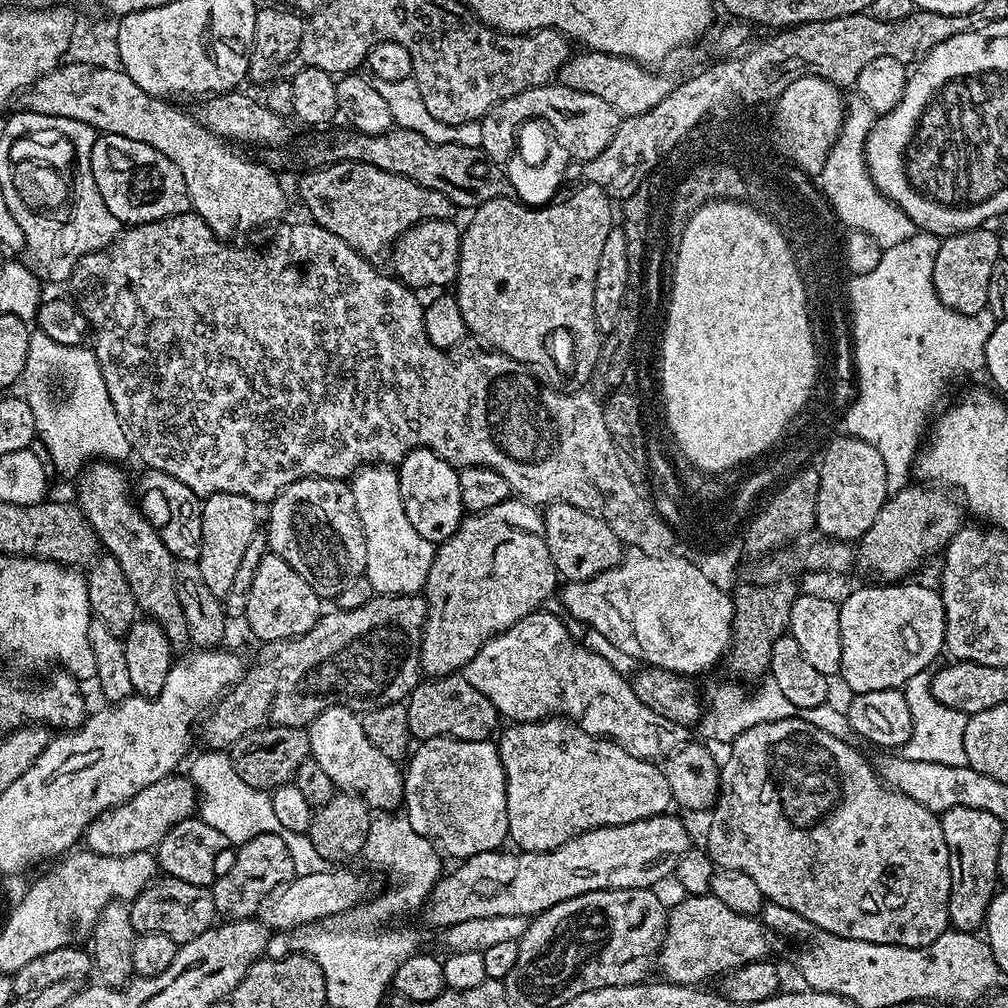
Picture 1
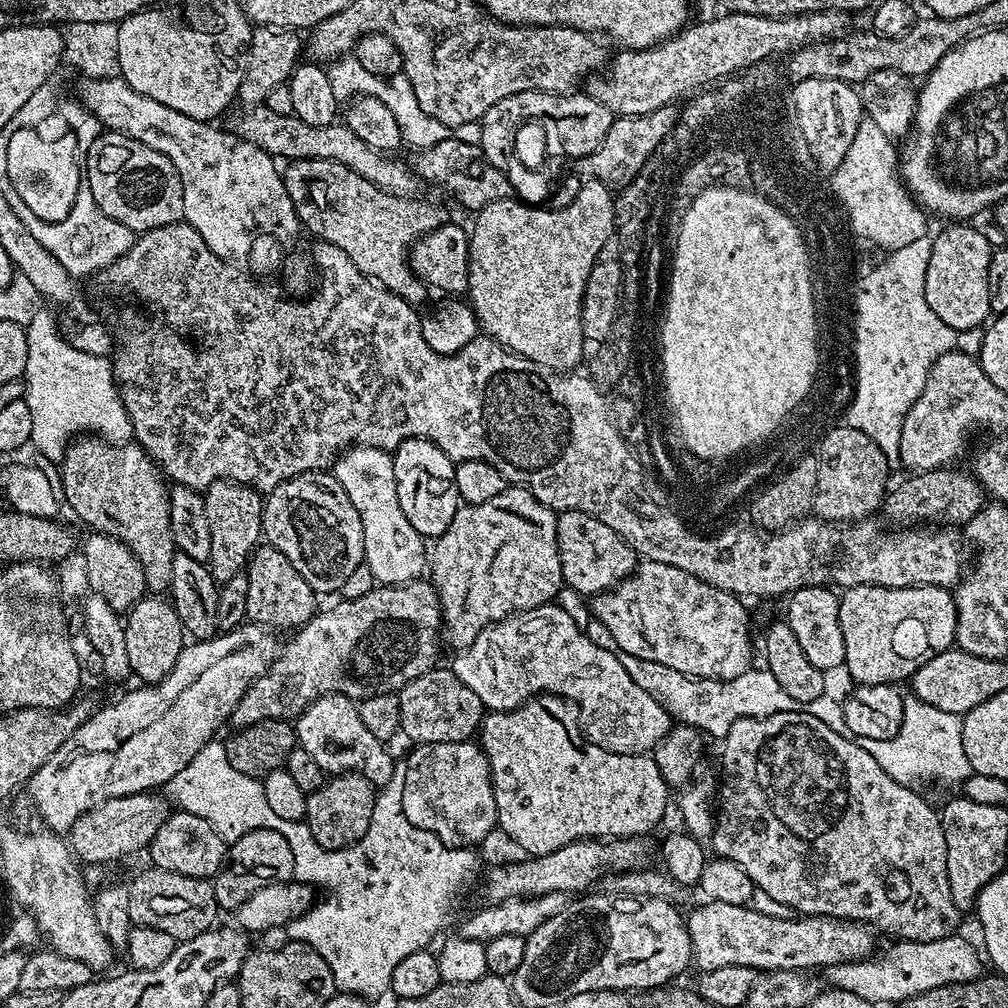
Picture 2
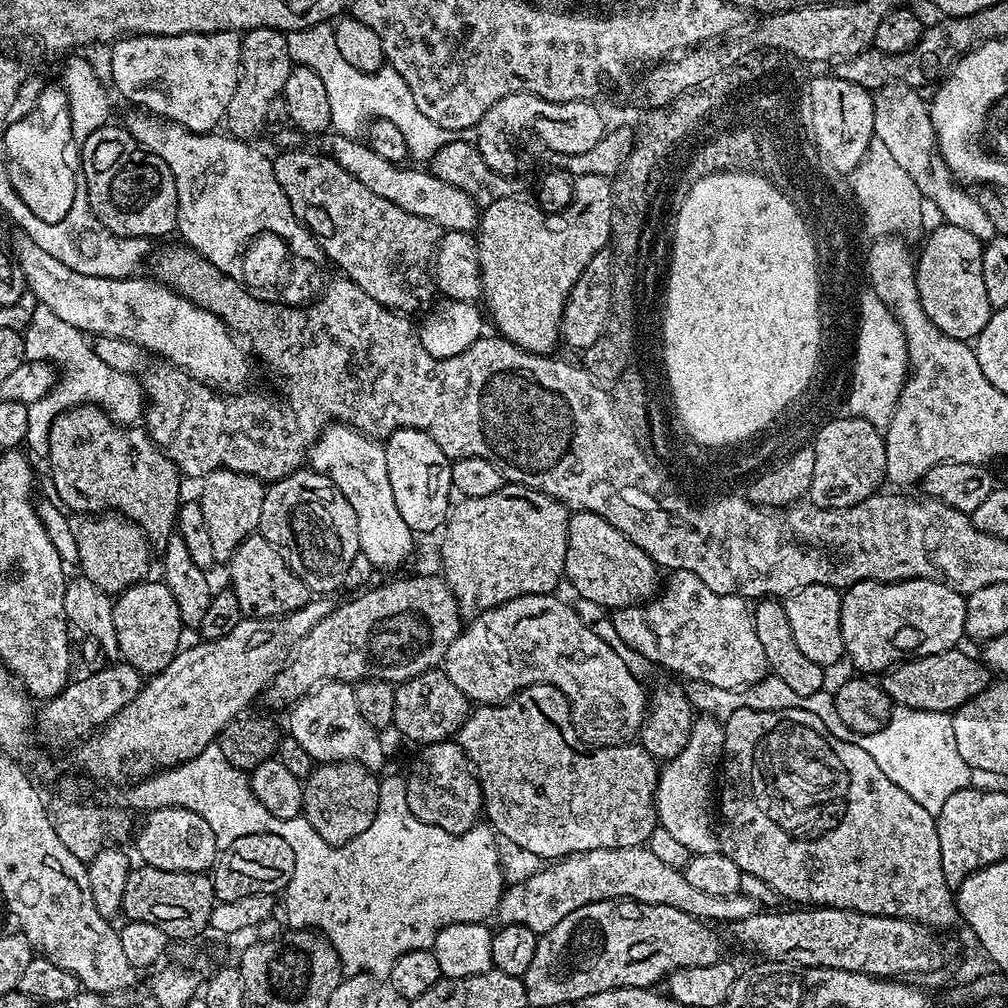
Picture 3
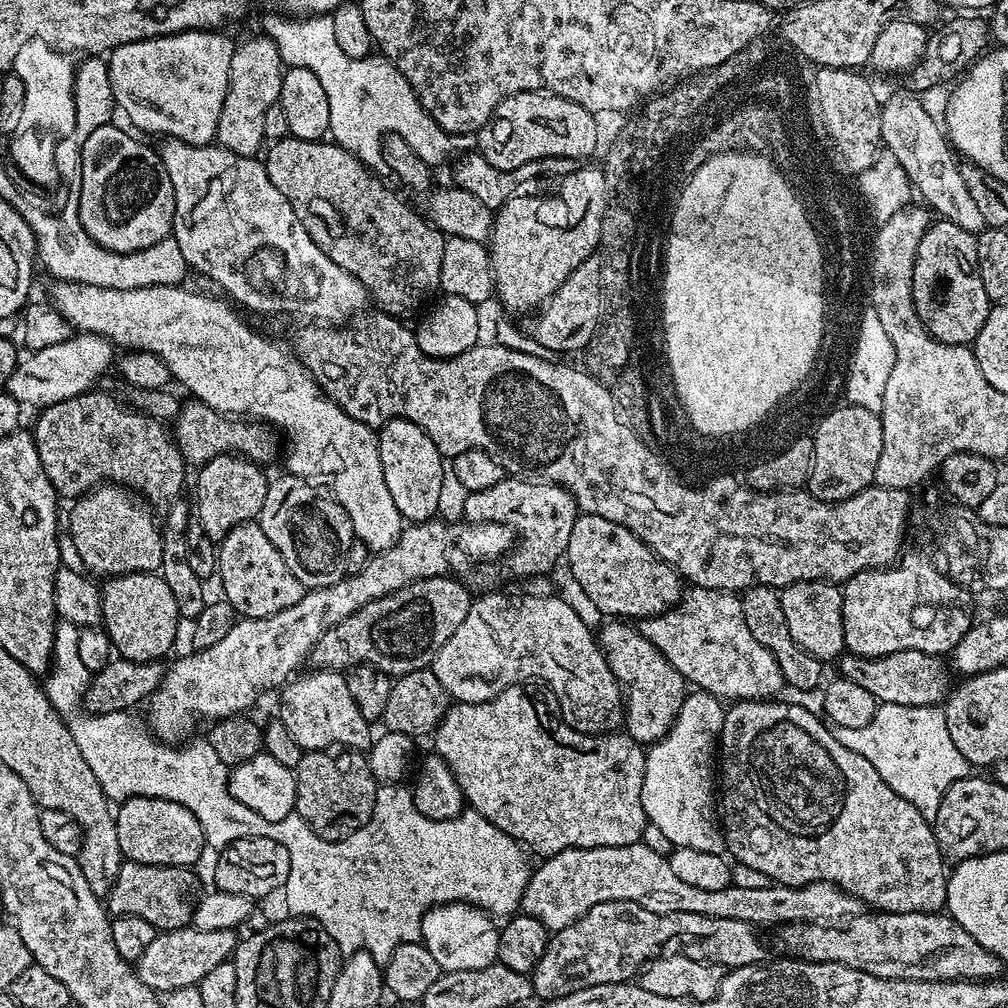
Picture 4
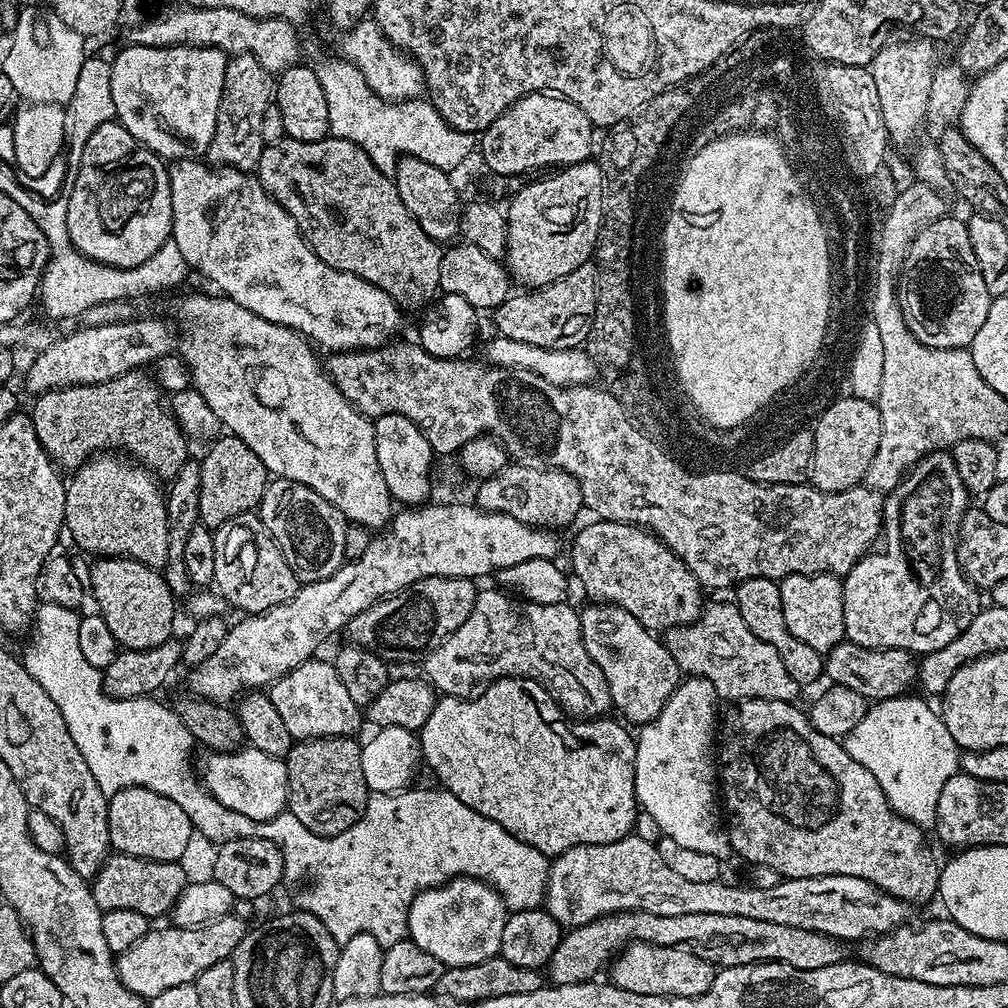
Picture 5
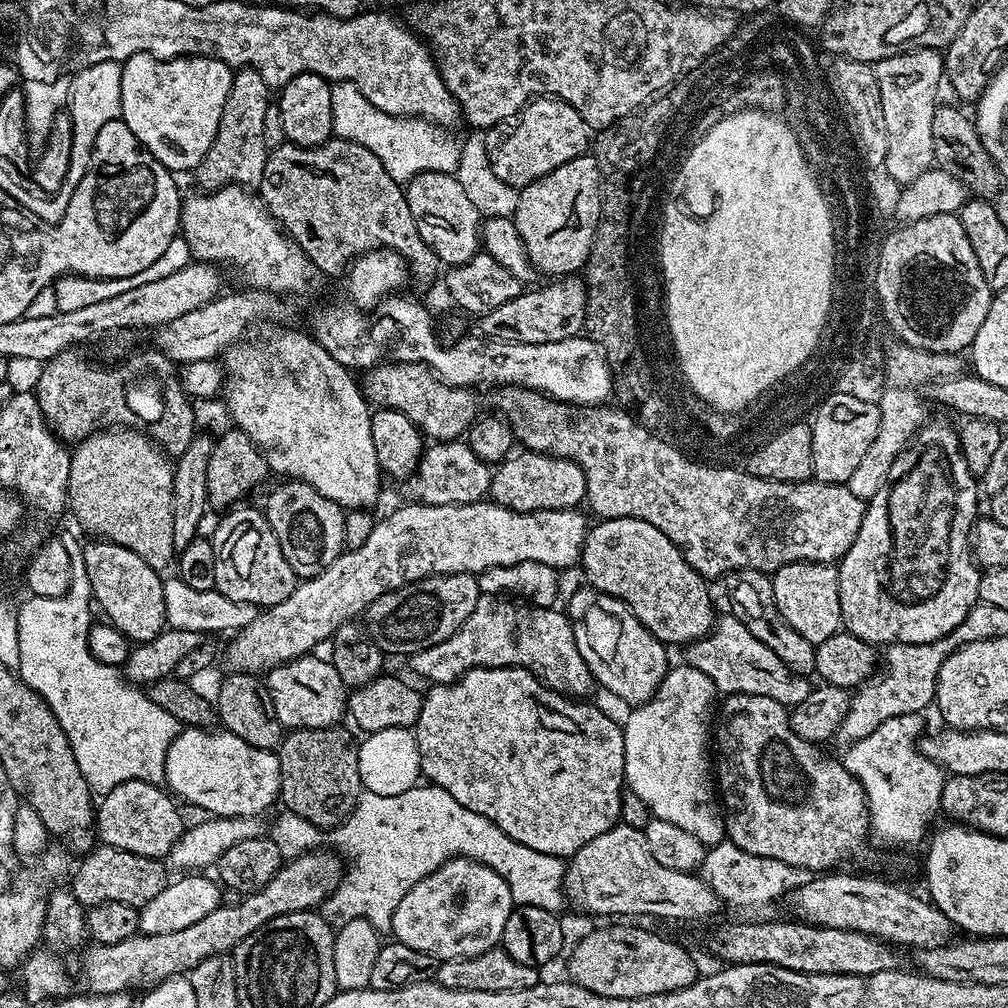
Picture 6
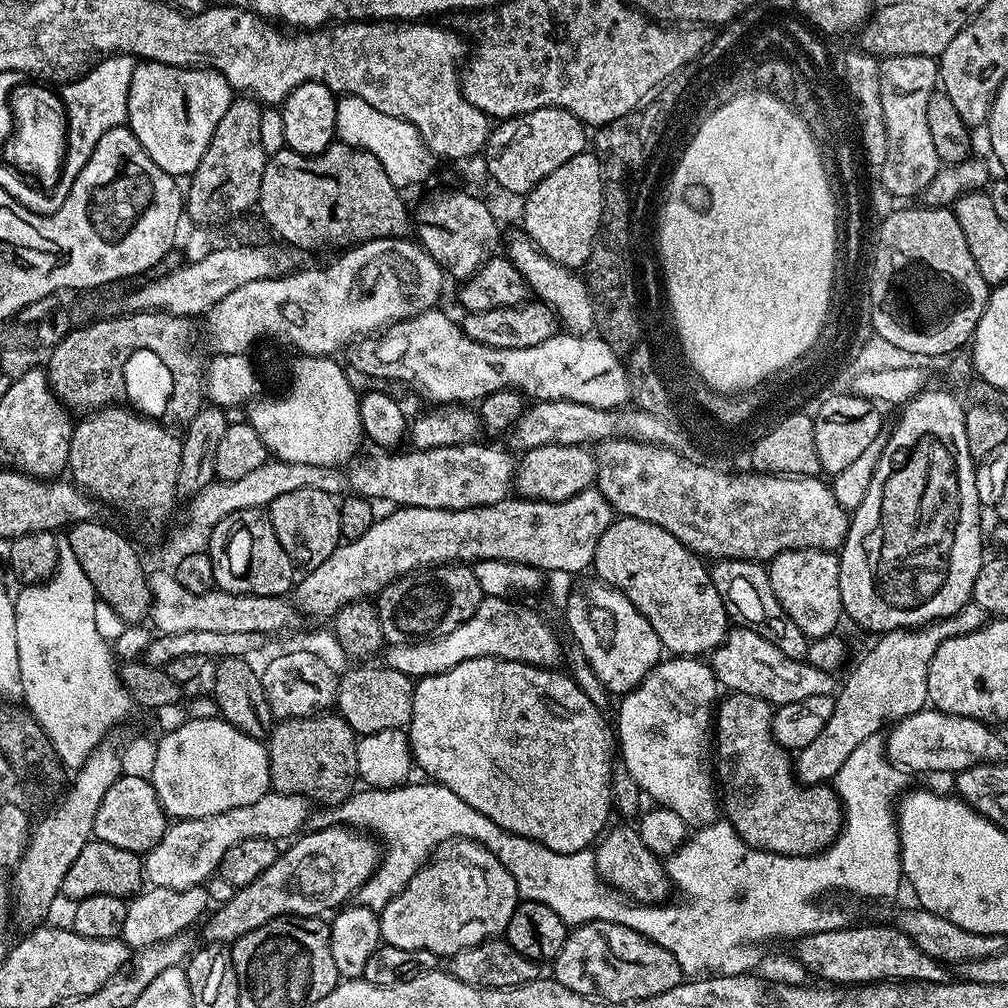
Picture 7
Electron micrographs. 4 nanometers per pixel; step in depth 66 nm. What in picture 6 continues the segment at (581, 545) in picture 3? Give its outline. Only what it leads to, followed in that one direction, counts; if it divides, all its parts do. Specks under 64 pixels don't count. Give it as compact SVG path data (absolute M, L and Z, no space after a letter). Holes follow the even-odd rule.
M638 518L601 519L596 523L588 529L578 561L591 587L618 598L666 646L687 646L713 631L709 581L697 574L662 530Z

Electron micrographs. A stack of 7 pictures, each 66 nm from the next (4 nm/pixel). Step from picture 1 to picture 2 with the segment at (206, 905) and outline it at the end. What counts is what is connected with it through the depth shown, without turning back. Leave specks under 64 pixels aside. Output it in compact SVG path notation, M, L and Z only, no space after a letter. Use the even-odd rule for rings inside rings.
M148 866L145 872L130 880L128 893L133 925L154 926L154 930L170 934L177 942L198 938L198 934L209 931L217 923L216 886L211 879L190 878L186 874Z

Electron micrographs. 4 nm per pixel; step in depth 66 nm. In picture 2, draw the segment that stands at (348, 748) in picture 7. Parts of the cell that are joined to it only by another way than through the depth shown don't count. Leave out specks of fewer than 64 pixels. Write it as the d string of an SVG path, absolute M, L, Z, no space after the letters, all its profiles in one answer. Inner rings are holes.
M341 772L307 795L304 823L323 849L344 849L360 841L369 829L375 793L375 787L357 772Z

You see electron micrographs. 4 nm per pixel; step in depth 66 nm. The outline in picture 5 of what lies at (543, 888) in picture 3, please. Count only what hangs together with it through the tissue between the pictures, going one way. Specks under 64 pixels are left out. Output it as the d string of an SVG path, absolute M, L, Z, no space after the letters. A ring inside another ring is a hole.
M634 834L623 836L620 840L614 842L606 842L605 844L579 844L570 850L560 853L551 861L548 870L548 891L544 894L543 907L550 913L550 915L557 920L565 929L571 930L589 924L592 920L597 920L599 916L606 916L618 912L649 912L652 916L673 916L674 914L734 914L738 918L758 918L758 922L778 922L778 926L794 926L802 930L814 930L821 932L827 936L833 936L834 939L841 942L849 942L848 940L861 941L863 938L871 937L873 934L881 932L893 932L895 928L900 928L902 925L909 923L908 911L910 905L906 900L899 900L890 894L886 894L878 886L874 886L870 882L866 882L857 876L815 876L814 878L794 878L789 880L787 878L777 879L774 886L766 886L765 888L758 888L749 886L743 888L740 884L724 884L723 879L711 880L710 882L690 882L687 878L681 878L675 870L670 870L670 866L666 866L666 862L662 862L662 858L658 854L655 844L646 842L642 838L638 838Z

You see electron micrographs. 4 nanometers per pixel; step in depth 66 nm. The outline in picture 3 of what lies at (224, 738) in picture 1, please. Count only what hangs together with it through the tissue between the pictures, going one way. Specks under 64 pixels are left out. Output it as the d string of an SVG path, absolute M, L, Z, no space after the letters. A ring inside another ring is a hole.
M443 575L404 576L389 584L378 584L353 595L356 597L345 604L337 603L331 614L322 618L322 622L312 627L310 634L298 642L284 669L267 686L266 697L270 707L287 709L307 696L313 688L329 682L355 685L362 680L387 680L395 686L443 665L446 650L450 650L450 642L454 642L454 638L462 631L460 607Z

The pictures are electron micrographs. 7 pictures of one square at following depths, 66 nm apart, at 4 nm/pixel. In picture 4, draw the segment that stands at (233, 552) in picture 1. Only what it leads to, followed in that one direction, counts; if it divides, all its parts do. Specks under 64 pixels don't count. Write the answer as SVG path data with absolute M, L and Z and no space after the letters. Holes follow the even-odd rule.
M229 454L226 456L215 456L207 460L205 464L199 465L196 476L196 508L194 504L194 516L204 527L205 532L215 542L223 540L224 535L234 526L247 524L255 521L262 510L262 502L266 502L266 490L270 483L270 476L267 476L265 469L257 464L255 460L248 460L245 456Z

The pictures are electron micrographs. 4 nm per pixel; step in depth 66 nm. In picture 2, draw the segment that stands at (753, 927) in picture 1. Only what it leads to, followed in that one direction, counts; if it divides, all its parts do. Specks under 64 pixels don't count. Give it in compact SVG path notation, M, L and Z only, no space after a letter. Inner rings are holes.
M713 900L707 902L700 902L700 905L693 910L692 913L687 913L686 923L688 926L688 933L692 939L692 964L699 967L701 973L718 969L722 966L746 966L759 970L761 973L765 972L794 972L797 970L808 970L804 968L819 968L825 969L827 966L832 966L838 963L854 963L859 960L867 960L877 950L876 939L877 933L869 928L866 924L859 924L857 920L835 920L829 916L800 916L799 918L776 918L770 917L768 914L759 913L758 910L751 906L726 906L726 902L714 902Z

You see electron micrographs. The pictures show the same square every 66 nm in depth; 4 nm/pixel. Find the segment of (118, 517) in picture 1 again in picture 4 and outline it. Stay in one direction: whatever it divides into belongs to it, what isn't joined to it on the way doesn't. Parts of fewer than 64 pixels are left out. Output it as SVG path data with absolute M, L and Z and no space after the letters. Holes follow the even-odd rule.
M89 390L74 398L52 404L39 413L34 427L34 439L38 458L42 458L42 470L54 486L57 497L72 496L79 498L85 492L105 483L123 484L139 494L153 509L166 510L181 499L180 491L184 488L184 479L190 471L184 455L180 453L173 433L159 424L155 415L137 410L127 403L115 400L104 392Z

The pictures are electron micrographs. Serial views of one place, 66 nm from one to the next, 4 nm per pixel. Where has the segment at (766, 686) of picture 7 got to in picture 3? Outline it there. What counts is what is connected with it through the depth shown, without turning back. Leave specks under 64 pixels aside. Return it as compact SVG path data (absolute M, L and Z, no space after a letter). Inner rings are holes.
M672 572L651 600L618 608L610 619L625 646L644 655L653 666L677 672L685 681L708 682L716 687L743 690L769 671L762 642L754 630L749 601L742 596L714 594L702 578Z

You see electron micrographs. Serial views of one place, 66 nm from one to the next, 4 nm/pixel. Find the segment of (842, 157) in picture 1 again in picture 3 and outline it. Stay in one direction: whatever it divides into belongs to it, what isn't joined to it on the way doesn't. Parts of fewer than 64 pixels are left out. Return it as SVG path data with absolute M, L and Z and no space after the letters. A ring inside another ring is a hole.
M873 138L869 142L866 154L852 169L850 189L855 207L860 207L864 224L873 232L873 237L899 237L904 232L914 231L924 220L926 201L918 186L914 186L914 178L894 162L889 148L880 140Z

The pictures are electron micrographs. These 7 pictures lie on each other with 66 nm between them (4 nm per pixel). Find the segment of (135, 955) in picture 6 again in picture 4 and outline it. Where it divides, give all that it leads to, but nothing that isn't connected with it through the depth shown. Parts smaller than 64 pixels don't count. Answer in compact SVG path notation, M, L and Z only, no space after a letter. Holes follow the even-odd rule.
M195 926L161 931L154 942L146 946L146 954L135 961L136 973L146 986L159 994L199 985L200 980L214 970L214 966L222 966L222 962L233 959L238 943L236 935L233 930L198 930Z

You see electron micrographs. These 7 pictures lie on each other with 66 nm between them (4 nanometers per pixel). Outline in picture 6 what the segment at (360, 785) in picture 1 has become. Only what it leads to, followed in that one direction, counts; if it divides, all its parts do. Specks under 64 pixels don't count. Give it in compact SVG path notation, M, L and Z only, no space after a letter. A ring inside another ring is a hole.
M316 654L300 656L288 664L269 668L266 683L270 690L270 702L274 702L274 714L286 730L293 728L335 728L345 719L348 710L348 692L331 659L319 660Z

